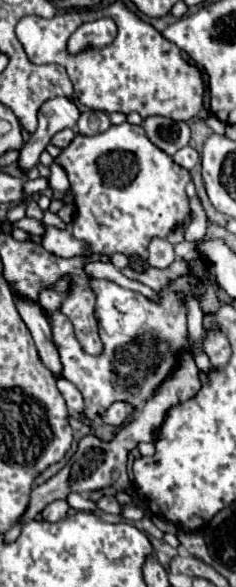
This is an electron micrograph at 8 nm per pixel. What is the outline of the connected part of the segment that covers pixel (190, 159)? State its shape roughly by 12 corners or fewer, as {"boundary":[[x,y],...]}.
{"boundary":[[181,148],[173,156],[179,166],[191,170],[199,162],[197,150]]}

